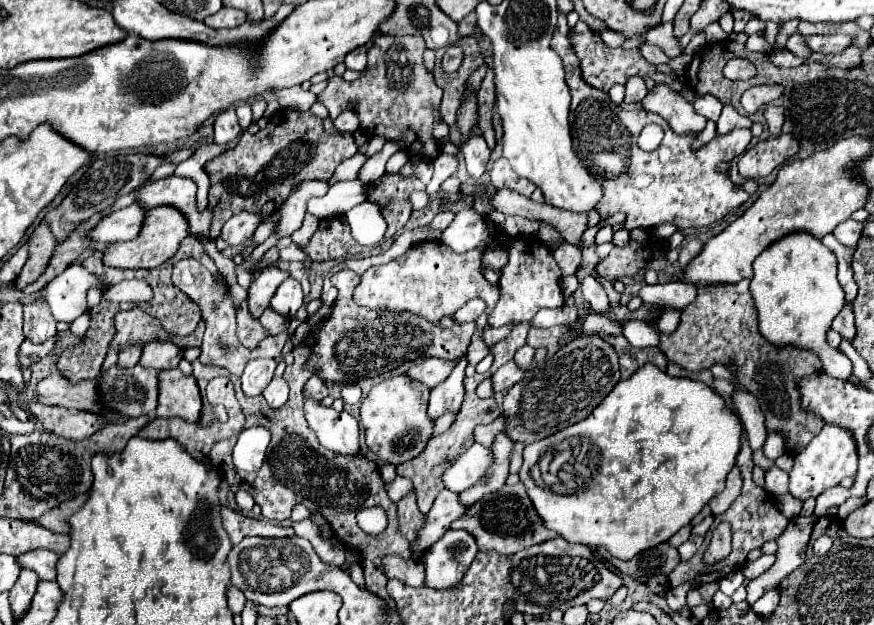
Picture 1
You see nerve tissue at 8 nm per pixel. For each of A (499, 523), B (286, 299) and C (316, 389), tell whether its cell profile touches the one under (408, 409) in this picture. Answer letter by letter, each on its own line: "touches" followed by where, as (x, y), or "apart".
A: apart
B: apart
C: apart

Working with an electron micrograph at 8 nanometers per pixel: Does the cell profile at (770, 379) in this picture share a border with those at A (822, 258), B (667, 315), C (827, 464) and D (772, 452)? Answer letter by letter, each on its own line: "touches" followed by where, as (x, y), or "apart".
A: touches (772, 342)
B: touches (675, 329)
C: touches (810, 440)
D: touches (782, 437)

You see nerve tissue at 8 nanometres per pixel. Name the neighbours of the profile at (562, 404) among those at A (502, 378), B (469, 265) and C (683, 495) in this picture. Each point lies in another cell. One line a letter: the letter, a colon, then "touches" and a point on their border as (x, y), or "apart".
A: touches (516, 382)
B: apart
C: touches (576, 422)

